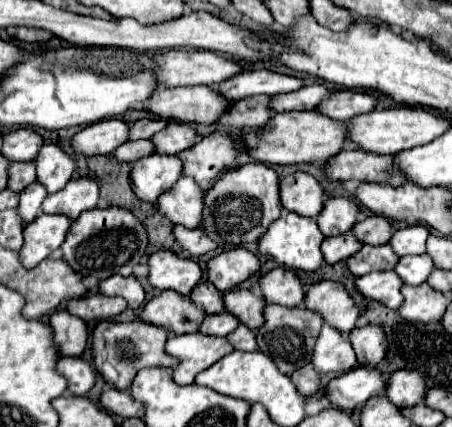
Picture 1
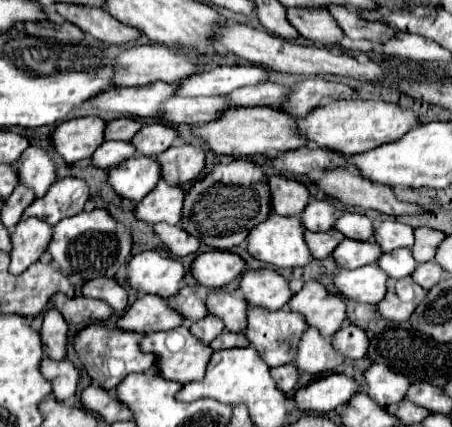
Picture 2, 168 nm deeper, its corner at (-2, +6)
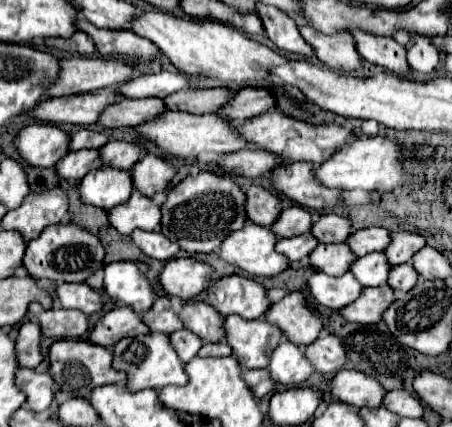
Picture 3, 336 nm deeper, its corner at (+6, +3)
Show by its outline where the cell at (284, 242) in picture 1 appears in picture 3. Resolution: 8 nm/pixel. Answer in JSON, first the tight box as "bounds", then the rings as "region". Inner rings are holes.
{"bounds":[220,224,288,276],"region":[[[244,224],[220,246],[220,258],[254,276],[276,276],[288,268],[288,258],[274,250],[278,238],[272,228]]]}

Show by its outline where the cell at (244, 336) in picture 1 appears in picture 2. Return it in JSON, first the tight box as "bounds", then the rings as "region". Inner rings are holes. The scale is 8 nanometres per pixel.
{"bounds":[210,333,250,351],"region":[[[220,333],[212,343],[210,343],[210,347],[214,349],[214,351],[218,351],[218,349],[230,349],[230,347],[248,347],[250,343],[246,341],[246,337],[244,337],[244,333]]]}

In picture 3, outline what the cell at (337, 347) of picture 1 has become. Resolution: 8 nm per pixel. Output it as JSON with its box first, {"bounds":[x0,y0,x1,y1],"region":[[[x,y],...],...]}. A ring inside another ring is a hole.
{"bounds":[268,340,314,386],"region":[[[290,340],[280,342],[280,346],[272,352],[268,370],[274,382],[286,384],[286,386],[298,386],[300,382],[308,380],[314,372],[312,364],[304,360],[304,348],[300,348]]]}

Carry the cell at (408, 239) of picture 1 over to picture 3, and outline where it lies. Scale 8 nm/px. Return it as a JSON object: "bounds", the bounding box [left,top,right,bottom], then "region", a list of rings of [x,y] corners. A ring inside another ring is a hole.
{"bounds":[348,228,392,256],"region":[[[364,228],[364,230],[352,232],[348,238],[348,244],[352,252],[356,252],[356,256],[366,256],[370,252],[388,248],[388,238],[392,240],[390,230],[386,228]]]}

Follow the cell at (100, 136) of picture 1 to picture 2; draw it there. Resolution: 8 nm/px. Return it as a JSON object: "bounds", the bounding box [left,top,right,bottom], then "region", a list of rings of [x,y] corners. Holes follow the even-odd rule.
{"bounds":[50,117,104,163],"region":[[[78,117],[56,125],[50,133],[58,155],[68,163],[88,159],[104,141],[104,121],[100,117]]]}

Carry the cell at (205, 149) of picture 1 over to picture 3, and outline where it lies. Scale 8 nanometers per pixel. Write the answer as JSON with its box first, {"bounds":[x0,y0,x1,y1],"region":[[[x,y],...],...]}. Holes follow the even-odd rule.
{"bounds":[130,154,176,196],"region":[[[146,154],[144,158],[140,158],[136,162],[136,166],[130,172],[132,172],[134,186],[142,194],[154,196],[156,192],[164,192],[170,186],[172,178],[176,174],[176,168],[162,156]]]}

